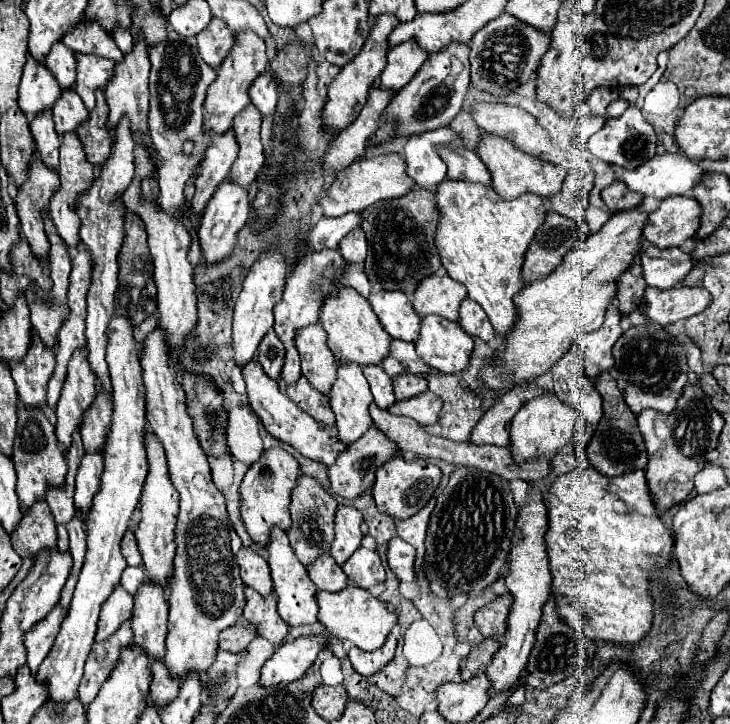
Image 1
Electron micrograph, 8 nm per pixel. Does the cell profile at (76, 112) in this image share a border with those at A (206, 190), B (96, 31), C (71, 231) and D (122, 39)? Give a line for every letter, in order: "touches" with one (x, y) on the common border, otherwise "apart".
A: apart
B: apart
C: touches (68, 131)
D: apart

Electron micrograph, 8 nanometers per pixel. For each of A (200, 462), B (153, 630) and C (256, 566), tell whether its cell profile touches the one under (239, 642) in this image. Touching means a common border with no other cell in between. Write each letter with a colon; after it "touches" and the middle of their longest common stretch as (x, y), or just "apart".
A: touches (226, 629)
B: apart
C: apart

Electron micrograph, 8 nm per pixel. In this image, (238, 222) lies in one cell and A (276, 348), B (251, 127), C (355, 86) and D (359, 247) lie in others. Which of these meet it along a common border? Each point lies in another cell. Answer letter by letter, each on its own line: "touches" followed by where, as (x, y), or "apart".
A: apart
B: touches (236, 183)
C: apart
D: apart

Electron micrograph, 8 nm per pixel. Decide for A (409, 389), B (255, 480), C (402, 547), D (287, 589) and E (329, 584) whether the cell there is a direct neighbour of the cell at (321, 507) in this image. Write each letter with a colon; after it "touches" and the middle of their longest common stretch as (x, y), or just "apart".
A: apart
B: touches (290, 502)
C: apart
D: touches (293, 550)
E: touches (317, 557)

